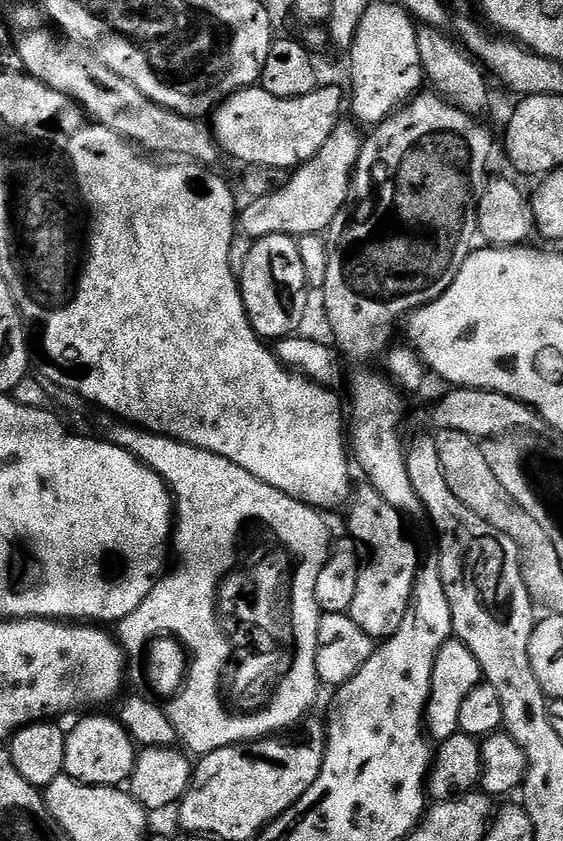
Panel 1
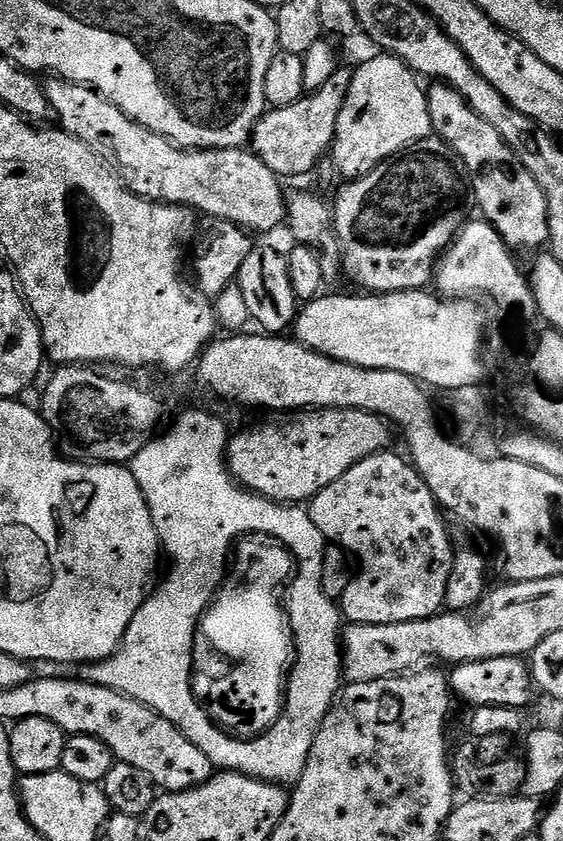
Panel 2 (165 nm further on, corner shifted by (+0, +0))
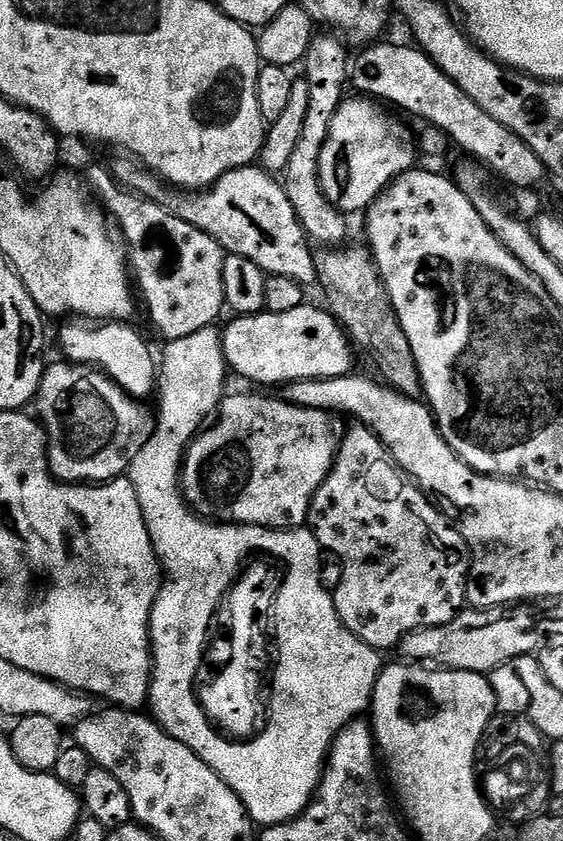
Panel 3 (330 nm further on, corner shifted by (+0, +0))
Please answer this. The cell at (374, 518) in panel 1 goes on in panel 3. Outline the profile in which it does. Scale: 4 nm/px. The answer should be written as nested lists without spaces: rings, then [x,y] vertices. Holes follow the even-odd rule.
[[[356,422],[351,426],[353,428],[345,436],[342,436],[339,441],[336,450],[336,461],[332,463],[332,469],[326,478],[326,482],[322,482],[322,486],[316,491],[316,497],[312,500],[312,508],[308,512],[308,524],[311,531],[315,532],[316,540],[321,549],[325,553],[333,552],[337,556],[333,557],[341,567],[340,584],[334,589],[334,599],[340,620],[358,639],[366,642],[372,648],[377,650],[395,649],[411,632],[417,632],[419,628],[442,626],[453,620],[459,612],[465,611],[470,553],[468,543],[464,541],[464,536],[459,527],[453,526],[449,517],[425,493],[416,487],[415,480],[397,466],[396,459],[386,450],[383,442],[369,428],[365,428],[363,424]]]

